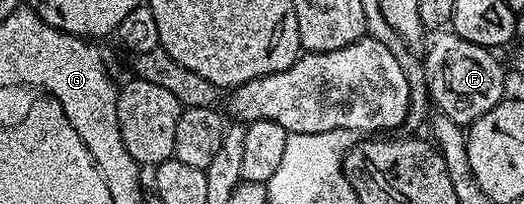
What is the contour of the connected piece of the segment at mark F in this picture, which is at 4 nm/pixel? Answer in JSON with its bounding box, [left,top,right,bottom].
[422,31,504,127]

